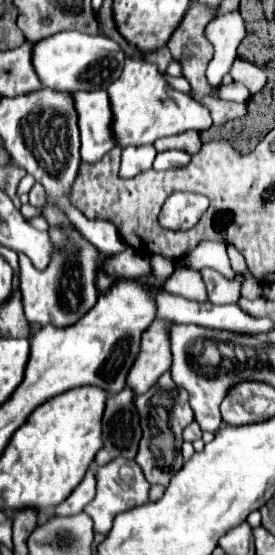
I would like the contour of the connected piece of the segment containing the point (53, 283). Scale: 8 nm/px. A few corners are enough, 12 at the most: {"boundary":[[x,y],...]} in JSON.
{"boundary":[[50,228],[56,252],[38,272],[20,256],[34,330],[72,326],[98,300],[98,250]]}

